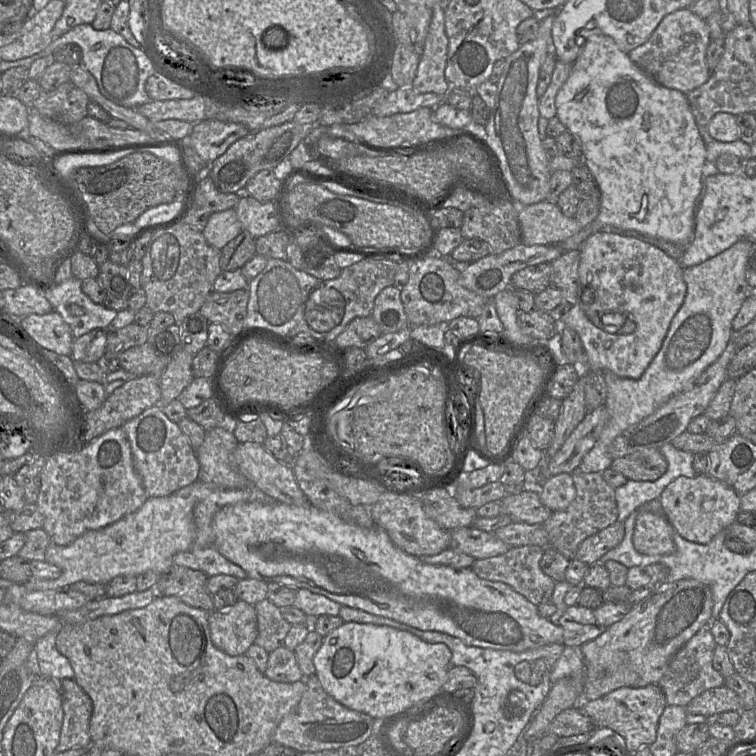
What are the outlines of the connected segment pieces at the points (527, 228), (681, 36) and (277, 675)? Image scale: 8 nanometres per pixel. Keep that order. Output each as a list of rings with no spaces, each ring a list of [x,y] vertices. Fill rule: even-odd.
[[[547,200],[519,207],[518,222],[521,242],[528,246],[561,244],[582,229],[575,218],[565,216],[555,202]]]
[[[683,8],[666,15],[648,41],[633,49],[628,56],[657,83],[679,90],[686,95],[706,83],[711,75],[706,63],[706,52],[710,40],[706,20],[688,8]]]
[[[285,645],[269,654],[265,674],[271,680],[282,683],[294,683],[305,679],[298,665],[295,652]]]

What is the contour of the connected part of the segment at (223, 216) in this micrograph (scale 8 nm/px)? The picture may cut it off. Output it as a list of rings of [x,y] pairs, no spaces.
[[[234,208],[210,214],[202,234],[207,243],[221,250],[242,232],[242,225]]]

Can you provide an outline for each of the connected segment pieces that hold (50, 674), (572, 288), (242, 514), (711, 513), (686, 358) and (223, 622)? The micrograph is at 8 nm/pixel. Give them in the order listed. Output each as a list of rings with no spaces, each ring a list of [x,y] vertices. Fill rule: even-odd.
[[[51,631],[35,643],[36,658],[40,677],[61,681],[74,679],[75,673],[70,661],[56,647],[56,638],[59,631]]]
[[[566,251],[551,263],[551,285],[560,290],[563,302],[574,305],[578,293],[580,251]]]
[[[239,502],[220,509],[213,518],[212,527],[214,547],[245,570],[248,578],[279,583],[296,590],[305,588],[342,606],[361,609],[423,631],[449,634],[469,646],[523,652],[563,643],[563,628],[540,616],[537,606],[509,585],[482,579],[472,568],[428,564],[395,546],[385,530],[348,523],[311,504]]]
[[[697,474],[693,478],[679,476],[674,479],[665,487],[659,501],[663,514],[684,539],[708,544],[720,531],[736,522],[740,512],[740,496],[733,486],[707,474]]]
[[[742,239],[703,263],[683,269],[687,286],[683,304],[673,317],[659,352],[640,378],[623,378],[610,371],[601,371],[607,387],[604,405],[610,419],[593,448],[583,457],[579,469],[601,473],[609,468],[613,460],[609,447],[613,440],[672,396],[686,390],[723,353],[732,340],[733,319],[749,297],[751,288],[746,280],[746,266],[752,244]]]
[[[243,600],[209,614],[209,627],[214,645],[230,656],[244,655],[258,635],[255,606]]]

